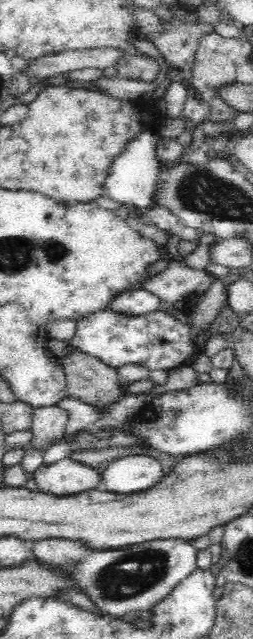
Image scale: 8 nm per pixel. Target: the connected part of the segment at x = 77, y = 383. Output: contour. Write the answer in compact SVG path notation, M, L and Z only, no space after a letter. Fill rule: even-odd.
M72 341L66 345L66 355L59 361L62 364L67 379L68 395L79 398L87 403L96 403L97 405L107 405L111 401L119 398L117 371L107 367L101 360L75 348Z

